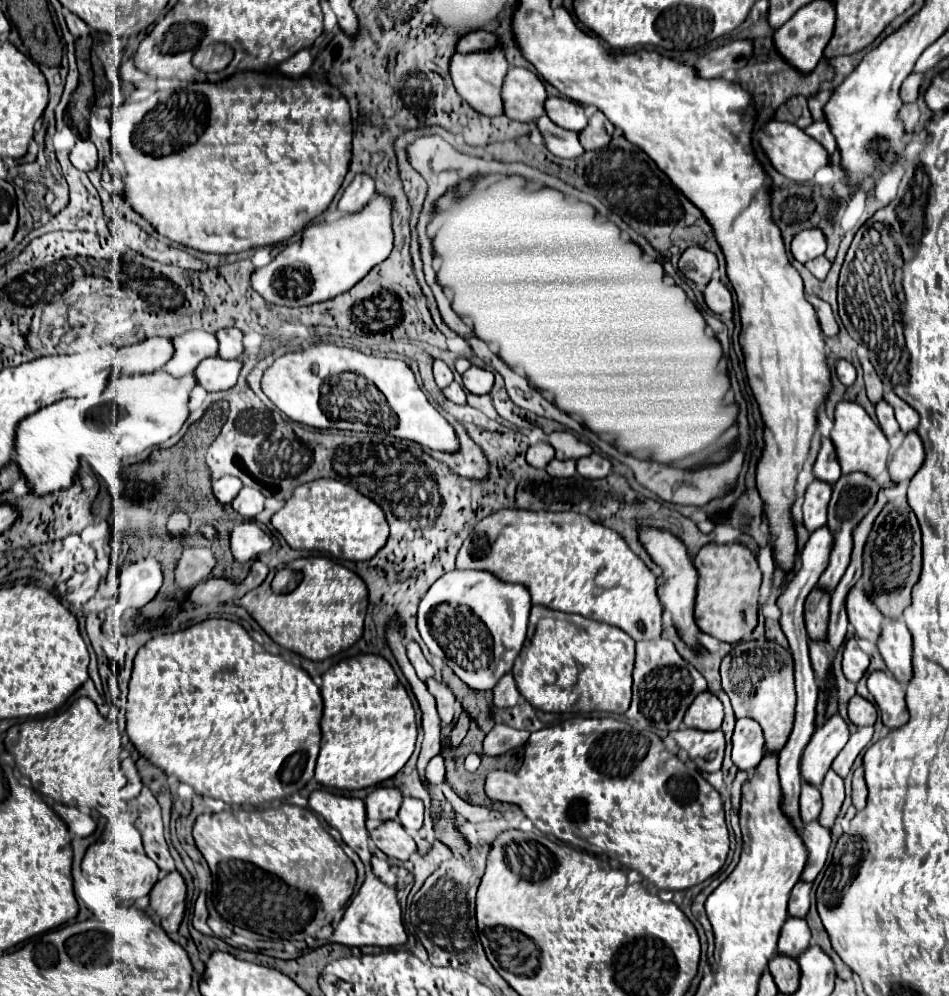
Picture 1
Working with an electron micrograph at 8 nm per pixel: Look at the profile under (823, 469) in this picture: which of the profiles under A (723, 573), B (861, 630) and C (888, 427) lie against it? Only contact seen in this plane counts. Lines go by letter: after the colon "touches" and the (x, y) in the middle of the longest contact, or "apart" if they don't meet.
A: apart
B: apart
C: apart

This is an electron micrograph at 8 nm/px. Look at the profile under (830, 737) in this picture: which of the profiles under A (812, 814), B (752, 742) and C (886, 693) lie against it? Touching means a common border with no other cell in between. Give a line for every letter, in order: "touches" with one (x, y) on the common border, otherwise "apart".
A: touches (810, 784)
B: apart
C: apart

